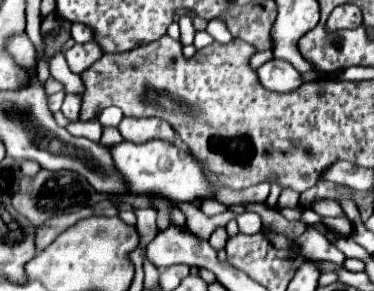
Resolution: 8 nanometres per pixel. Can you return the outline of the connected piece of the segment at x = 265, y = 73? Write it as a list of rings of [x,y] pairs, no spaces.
[[[277,58],[263,64],[257,70],[257,74],[261,84],[271,92],[293,92],[303,84],[301,74],[295,68],[291,68],[289,62]]]

